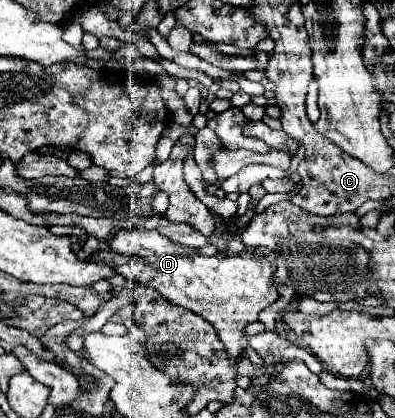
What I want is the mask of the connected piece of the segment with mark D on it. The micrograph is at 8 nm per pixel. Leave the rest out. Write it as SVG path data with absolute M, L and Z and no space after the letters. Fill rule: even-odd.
M114 228L106 240L106 250L124 254L132 260L118 268L126 280L150 286L171 304L206 318L232 358L238 358L246 348L242 334L244 324L258 320L258 312L278 298L274 268L266 256L204 256L196 248L174 244L170 238L158 234L158 230L138 228Z

